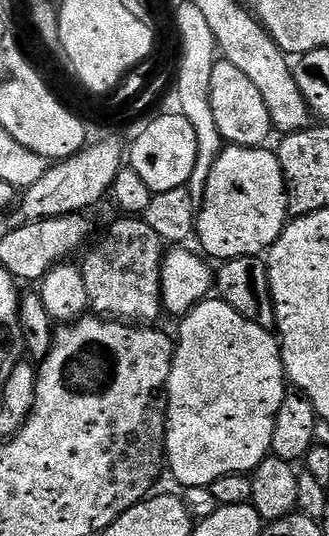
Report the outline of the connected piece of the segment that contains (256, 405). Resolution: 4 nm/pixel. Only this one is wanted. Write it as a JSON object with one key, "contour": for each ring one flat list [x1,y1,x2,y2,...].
{"contour":[[212,296,203,302,199,302,193,310,183,315,180,326,180,339,174,342,174,353,172,356,172,367,168,377,168,389,166,391,166,413,168,424,164,432,164,449,166,451,166,466,172,474,184,486,211,487,214,480,231,474,251,475,258,464,262,464,264,458,269,457,272,448,272,437,274,436,274,420,278,416,278,408,282,408,282,400,286,393,286,375,284,373,284,361,280,358,280,344,277,335,272,330,262,328,246,316,238,316,230,304,221,302,219,297]]}

